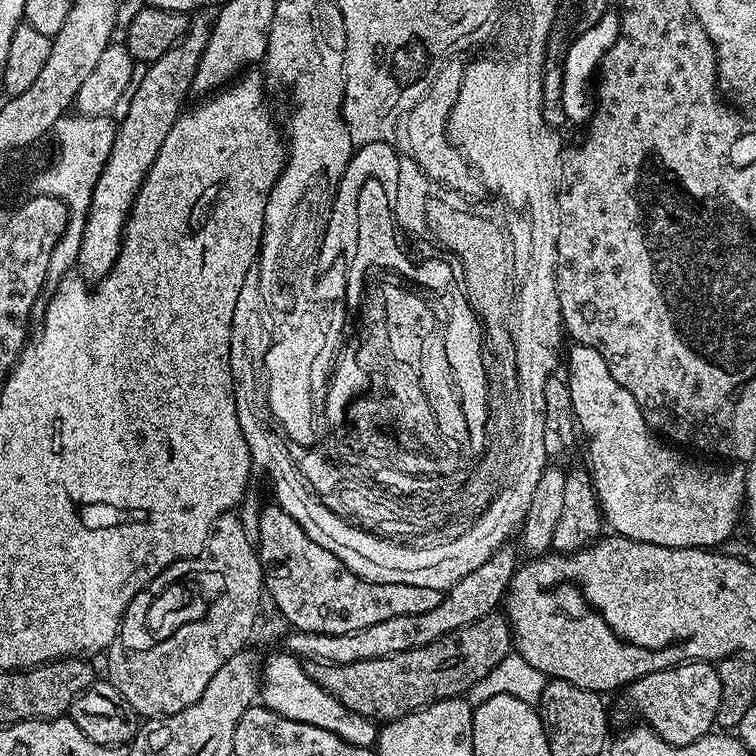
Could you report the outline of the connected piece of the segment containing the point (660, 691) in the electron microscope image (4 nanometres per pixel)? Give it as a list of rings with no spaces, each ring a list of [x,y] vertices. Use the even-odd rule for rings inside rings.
[[[689,660],[687,664],[675,664],[672,668],[638,678],[628,685],[626,695],[647,727],[657,732],[667,744],[681,748],[713,731],[722,686],[718,683],[715,663]]]

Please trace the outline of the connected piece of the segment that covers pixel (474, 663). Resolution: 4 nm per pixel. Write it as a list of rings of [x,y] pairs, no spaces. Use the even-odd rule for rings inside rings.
[[[497,610],[492,615],[474,622],[470,626],[462,626],[430,642],[426,646],[418,646],[414,650],[402,650],[402,654],[390,654],[382,658],[366,658],[358,662],[346,662],[345,664],[327,664],[324,660],[309,659],[304,664],[306,674],[318,682],[324,690],[334,694],[348,710],[354,710],[356,714],[362,714],[368,720],[387,722],[401,720],[406,714],[417,712],[419,708],[425,708],[427,704],[433,704],[436,700],[445,700],[451,696],[464,696],[502,658],[513,655],[512,628],[508,625],[508,618],[503,611]]]

